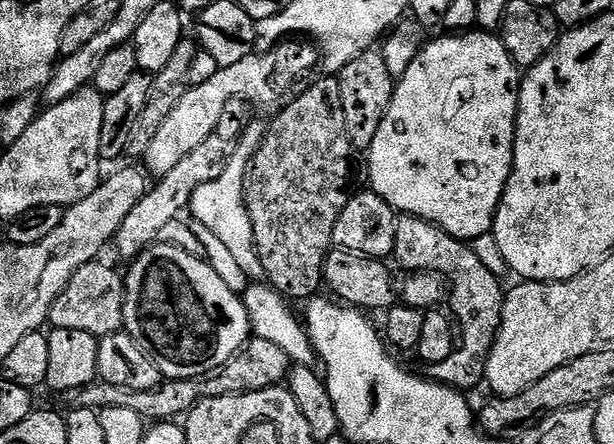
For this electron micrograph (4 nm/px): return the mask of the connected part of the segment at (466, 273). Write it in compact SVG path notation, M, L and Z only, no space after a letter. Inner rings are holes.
M414 215L397 216L392 258L397 259L402 272L430 271L431 274L444 278L447 284L447 304L450 307L448 310L459 332L459 342L453 348L451 357L447 357L447 361L428 364L428 378L435 383L444 383L446 387L458 389L473 387L484 380L485 366L499 333L501 310L506 296L503 287L501 291L496 273L469 247L472 246L466 240L451 237L451 233L436 223Z

